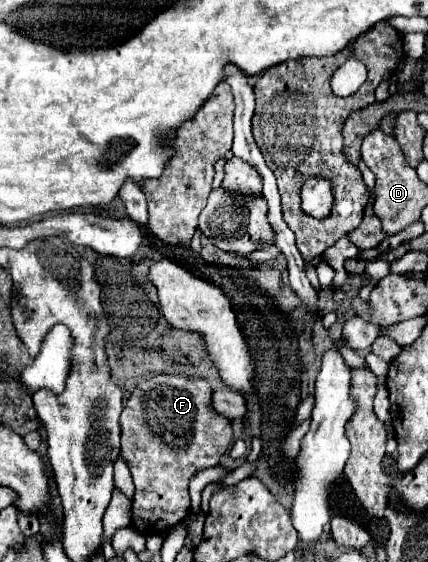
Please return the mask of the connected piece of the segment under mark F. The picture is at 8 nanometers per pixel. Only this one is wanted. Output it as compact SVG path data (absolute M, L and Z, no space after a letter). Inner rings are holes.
M156 374L142 378L132 390L122 416L122 452L130 466L134 478L134 498L132 498L132 528L144 536L164 534L172 526L180 524L190 512L188 484L204 468L216 466L226 454L232 442L230 420L216 412L212 406L212 390L204 380L186 380L184 376Z

